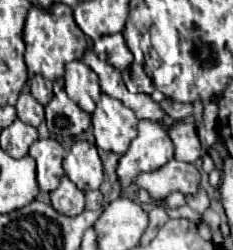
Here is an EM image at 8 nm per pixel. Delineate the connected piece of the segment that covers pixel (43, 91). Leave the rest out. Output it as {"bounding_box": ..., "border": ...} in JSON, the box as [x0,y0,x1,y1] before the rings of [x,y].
{"bounding_box":[30,74,54,106],"border":[[[38,74],[30,78],[30,94],[32,94],[40,104],[44,104],[44,106],[46,106],[54,96],[52,88],[53,83],[44,80],[44,78],[38,76]]]}

